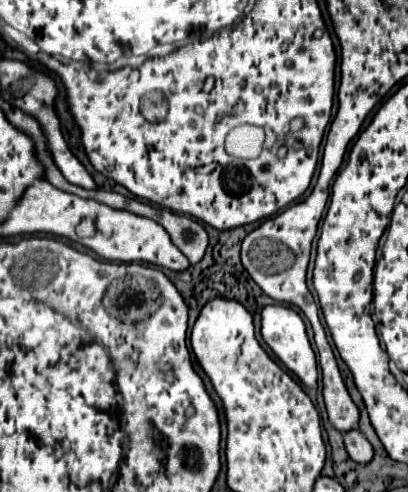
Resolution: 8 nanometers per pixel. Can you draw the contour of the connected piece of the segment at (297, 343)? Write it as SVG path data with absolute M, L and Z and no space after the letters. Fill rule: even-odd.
M270 304L270 306L264 306L262 308L262 338L264 342L272 348L272 352L282 360L282 364L294 372L300 382L304 386L316 386L316 380L318 380L318 370L316 370L316 356L314 356L314 350L310 346L310 340L306 336L306 328L304 328L304 322L302 318L298 316L296 310L288 308L288 306L282 306L282 304Z

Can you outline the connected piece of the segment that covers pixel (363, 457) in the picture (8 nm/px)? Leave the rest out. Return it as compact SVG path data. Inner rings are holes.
M352 428L352 430L344 432L342 438L344 438L344 446L346 446L352 460L356 460L360 464L366 464L366 462L372 460L372 454L374 454L372 446L358 428Z

